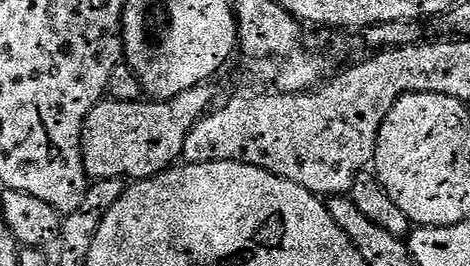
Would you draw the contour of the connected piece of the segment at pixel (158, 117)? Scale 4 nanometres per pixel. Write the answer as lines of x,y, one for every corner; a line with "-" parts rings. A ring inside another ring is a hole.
210,86
186,90
174,100
161,102
119,102
103,99
88,114
82,127
82,161
86,175
95,180
137,182
161,176
179,159
184,142
199,120
215,103
-
211,103
211,104
210,104
-
174,160
174,161
173,161

